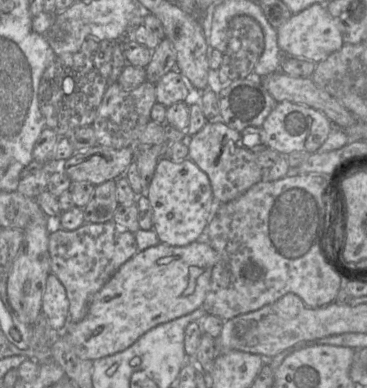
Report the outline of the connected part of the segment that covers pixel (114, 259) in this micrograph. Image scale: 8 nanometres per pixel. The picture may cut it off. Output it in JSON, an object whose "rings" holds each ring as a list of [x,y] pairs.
{"rings":[[[115,222],[84,223],[74,231],[58,229],[49,235],[48,244],[51,273],[55,274],[66,290],[69,300],[69,323],[78,323],[87,315],[92,298],[98,293],[114,273],[130,258],[137,254],[135,234],[121,229]]]}

